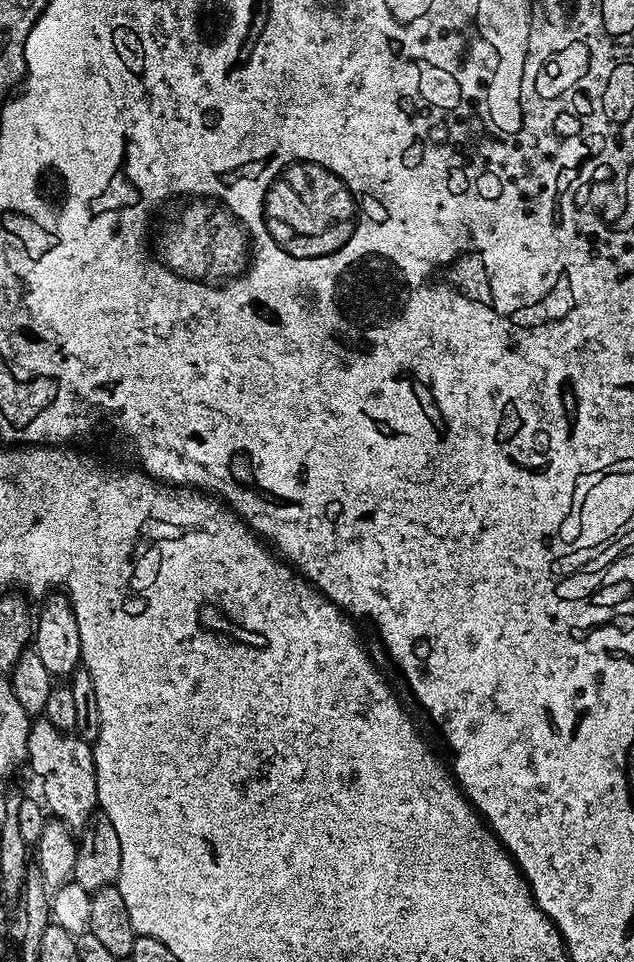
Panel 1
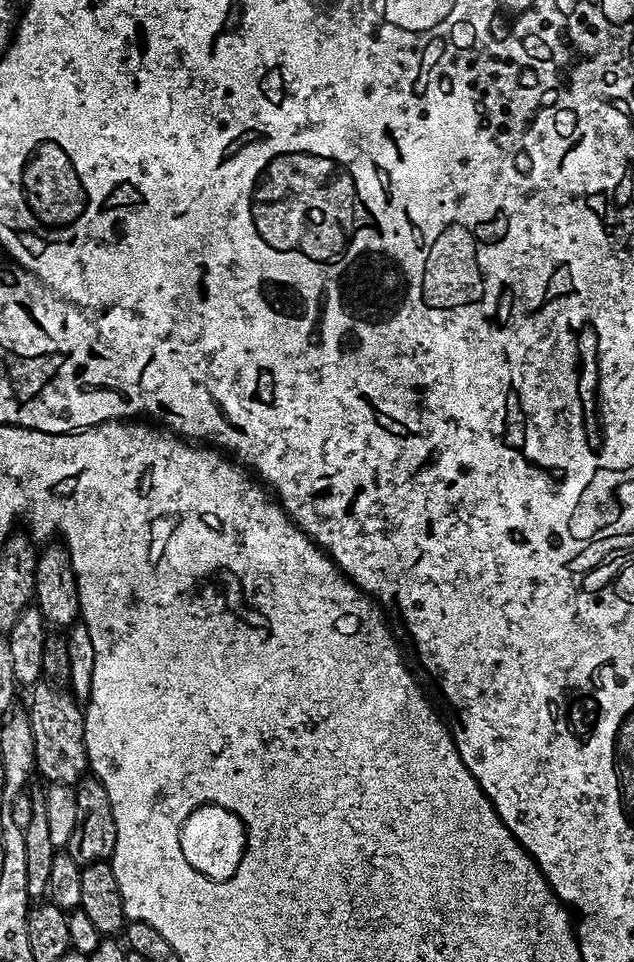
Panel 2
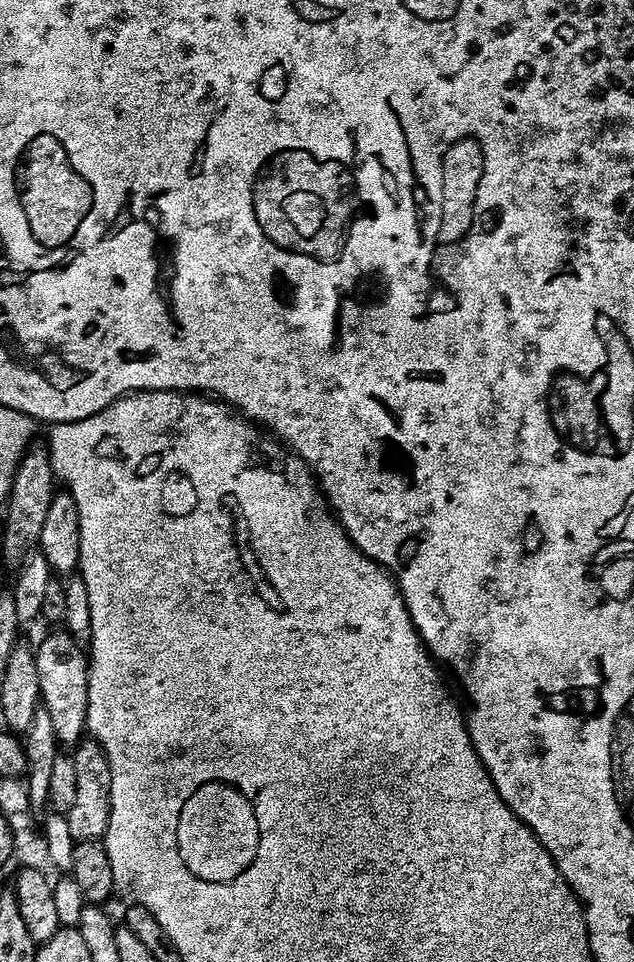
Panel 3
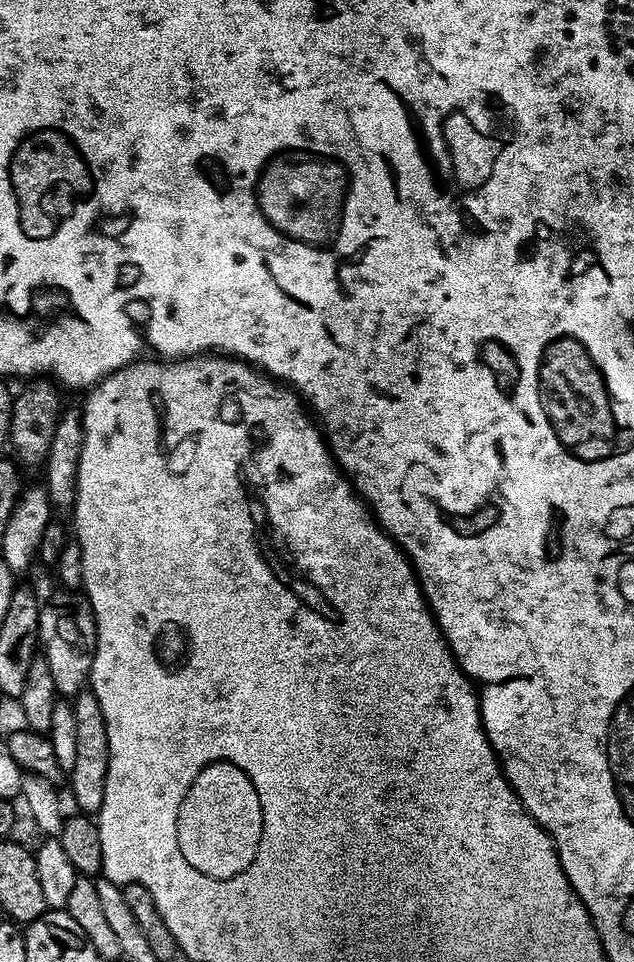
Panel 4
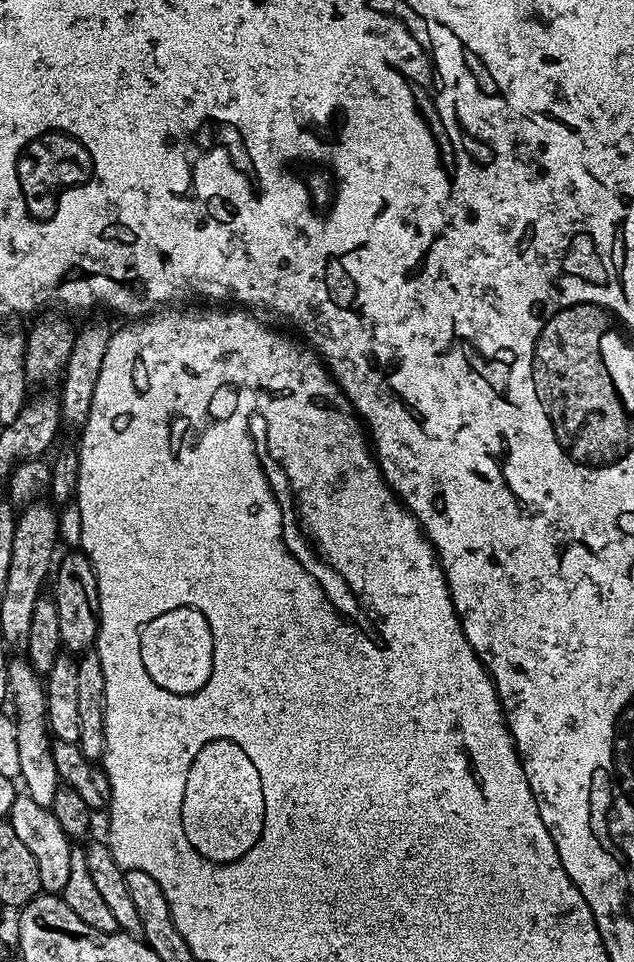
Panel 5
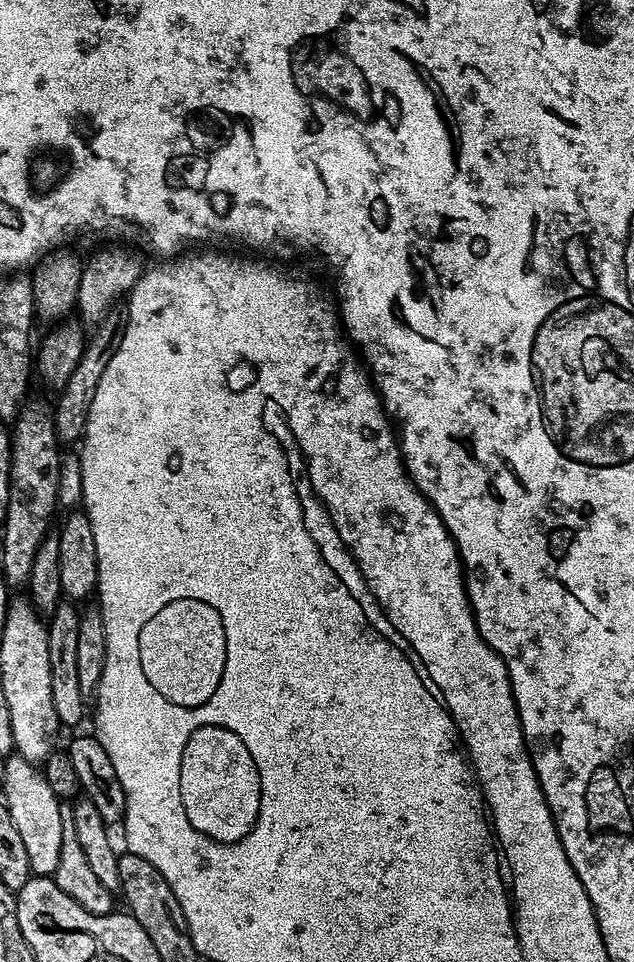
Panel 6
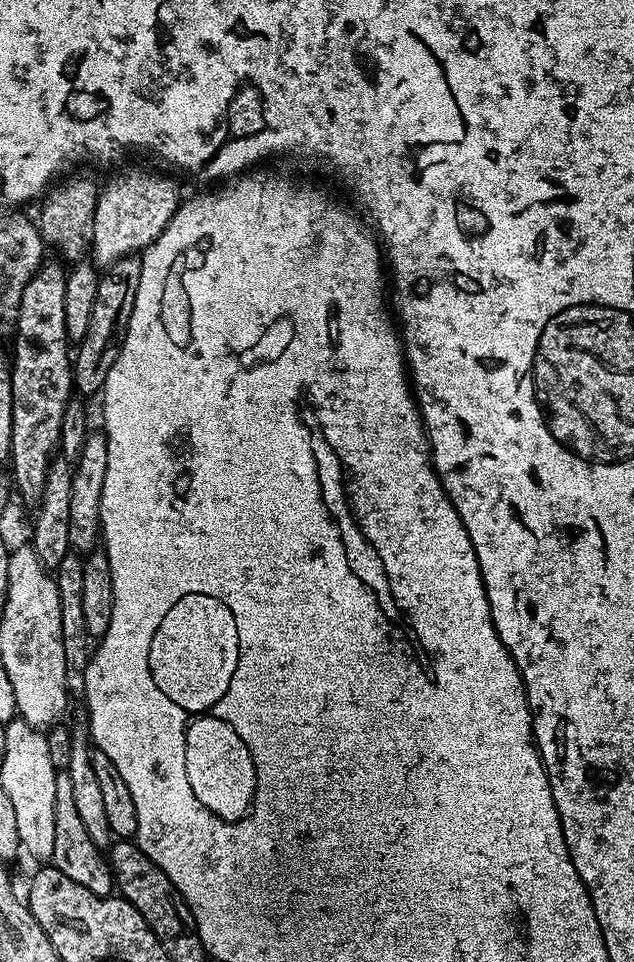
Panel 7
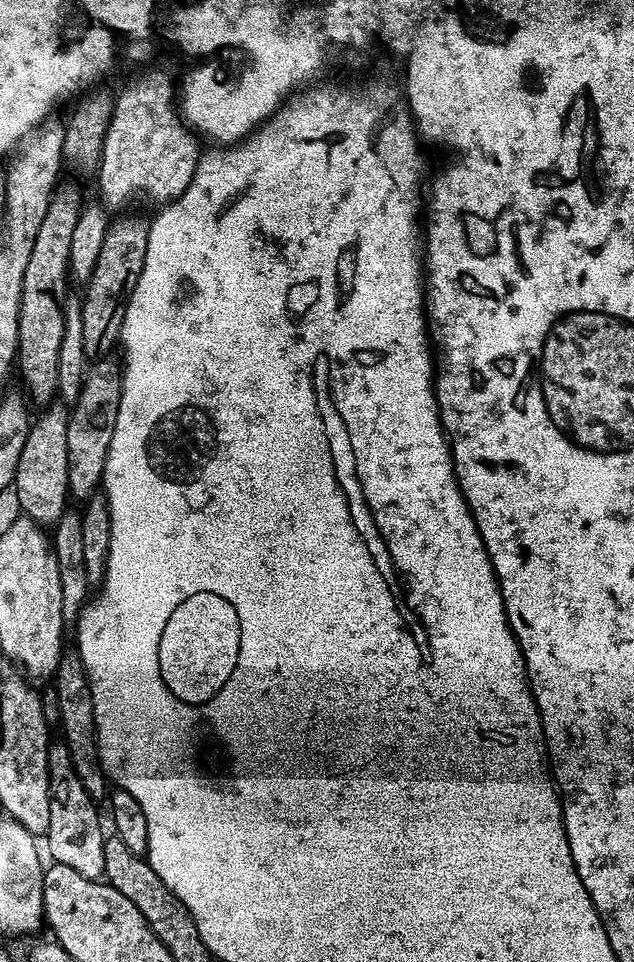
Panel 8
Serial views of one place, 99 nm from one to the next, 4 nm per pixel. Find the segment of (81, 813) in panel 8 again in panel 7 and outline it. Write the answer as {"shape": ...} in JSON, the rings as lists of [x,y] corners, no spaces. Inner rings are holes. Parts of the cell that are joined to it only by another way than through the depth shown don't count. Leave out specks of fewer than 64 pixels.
{"shape":[[[60,770],[56,774],[56,789],[54,790],[54,854],[50,861],[51,867],[62,870],[66,878],[78,882],[78,886],[86,886],[90,894],[95,896],[110,896],[114,892],[112,869],[105,853],[94,842],[90,842],[90,834],[82,823],[82,817],[74,807],[74,789],[70,787],[67,771]]]}

